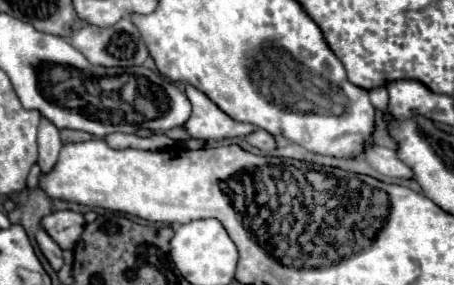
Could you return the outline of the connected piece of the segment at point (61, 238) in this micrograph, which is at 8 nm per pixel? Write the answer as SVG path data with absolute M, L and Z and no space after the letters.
M55 211L41 219L41 227L61 249L73 249L77 245L77 239L81 237L85 219L81 213Z

